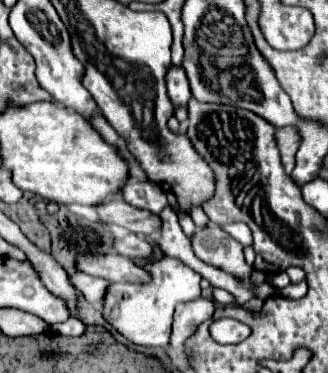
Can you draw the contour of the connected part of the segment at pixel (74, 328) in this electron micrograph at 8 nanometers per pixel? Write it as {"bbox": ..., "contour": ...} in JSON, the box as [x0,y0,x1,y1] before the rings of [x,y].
{"bbox":[52,319,86,337],"contour":[[[68,319],[66,323],[60,323],[60,325],[56,325],[56,327],[52,327],[56,333],[60,333],[60,335],[72,335],[72,337],[80,337],[80,335],[84,335],[86,333],[86,325],[82,323],[82,321],[78,321],[78,319]]]}

